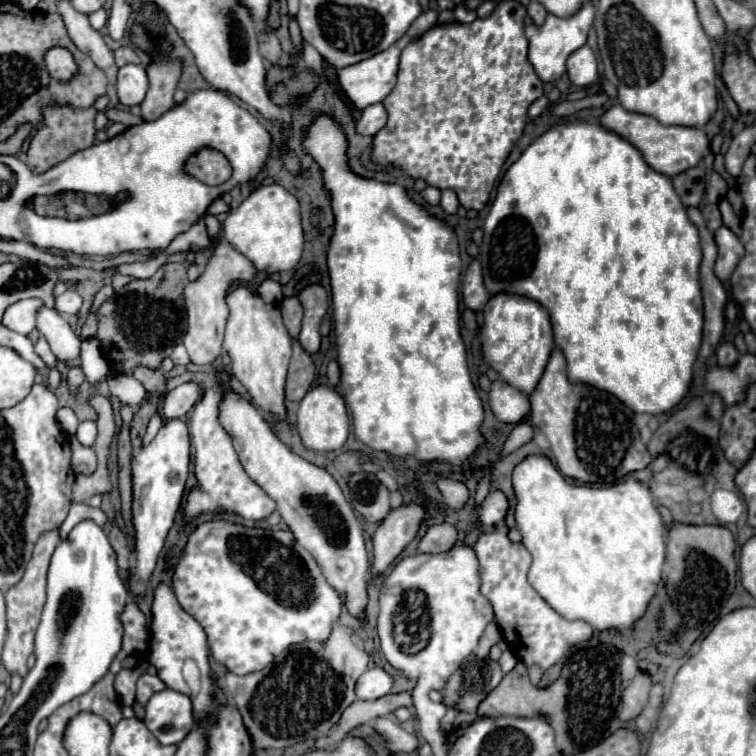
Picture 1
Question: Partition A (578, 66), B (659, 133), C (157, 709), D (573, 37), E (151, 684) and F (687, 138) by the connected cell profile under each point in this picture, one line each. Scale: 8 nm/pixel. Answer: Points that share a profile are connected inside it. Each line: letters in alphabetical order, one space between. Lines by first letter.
A
B F
C
D
E

